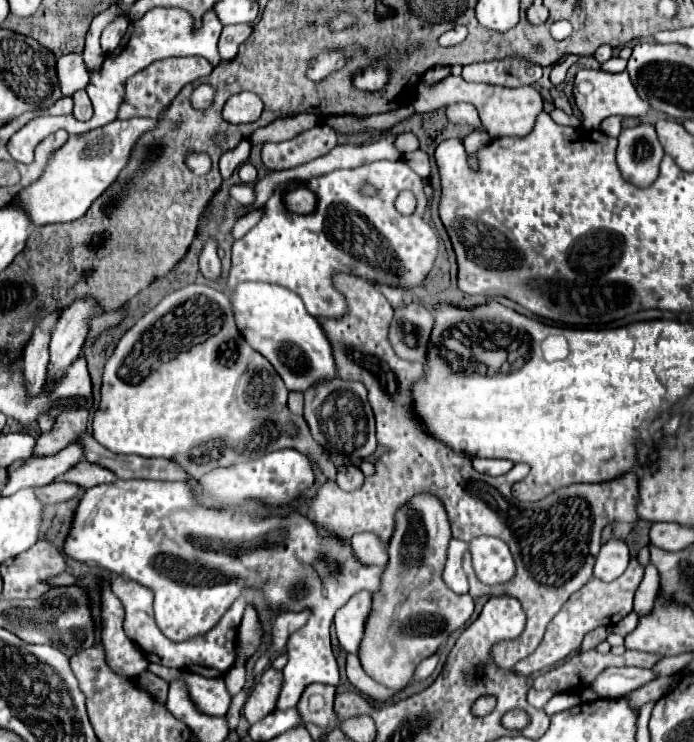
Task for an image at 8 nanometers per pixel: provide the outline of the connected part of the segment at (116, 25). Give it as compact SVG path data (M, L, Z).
M120 16L118 20L114 20L112 24L108 24L102 32L102 52L104 54L110 54L110 50L116 50L124 32L128 28L128 18Z

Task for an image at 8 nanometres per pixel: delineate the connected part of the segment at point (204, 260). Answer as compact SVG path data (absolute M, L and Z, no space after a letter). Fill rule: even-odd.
M208 238L204 242L204 248L202 248L202 254L200 254L200 272L206 276L206 278L212 278L216 280L220 276L220 258L216 254L216 238Z

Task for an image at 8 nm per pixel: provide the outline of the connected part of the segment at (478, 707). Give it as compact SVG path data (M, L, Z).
M484 696L484 698L478 698L478 700L474 702L472 712L474 712L476 716L486 716L486 714L490 714L490 712L494 710L494 706L496 706L496 700L494 700L492 696Z

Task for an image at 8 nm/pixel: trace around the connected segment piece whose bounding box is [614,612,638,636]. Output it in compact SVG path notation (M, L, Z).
M630 612L622 622L618 622L618 624L614 626L614 632L626 636L626 634L630 634L630 632L636 628L636 624L638 624L638 614L632 614L632 612Z

